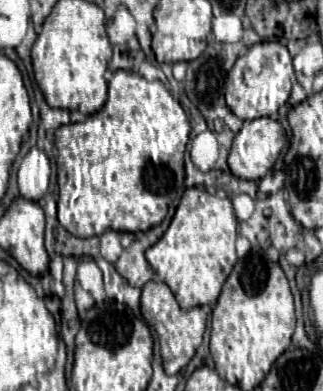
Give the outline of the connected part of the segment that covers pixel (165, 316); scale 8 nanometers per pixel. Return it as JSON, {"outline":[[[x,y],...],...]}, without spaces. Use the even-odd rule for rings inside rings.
{"outline":[[[149,280],[143,288],[141,288],[141,314],[147,320],[147,324],[155,331],[155,335],[159,336],[159,346],[161,346],[161,357],[164,371],[167,374],[179,374],[189,360],[193,358],[195,350],[199,348],[203,334],[205,334],[205,312],[201,308],[191,308],[191,310],[183,310],[173,292],[169,290],[169,286],[161,280]]]}

